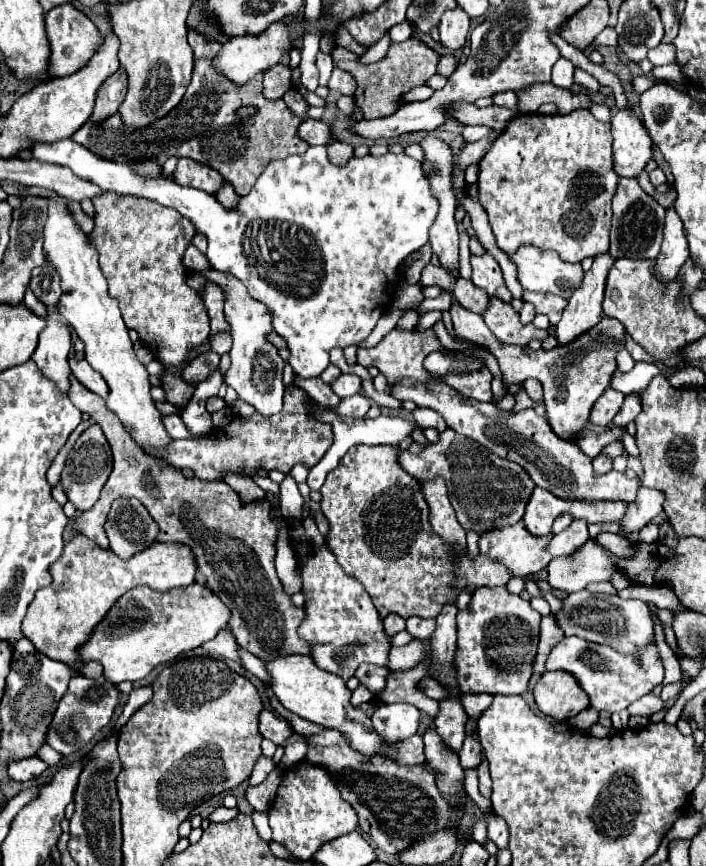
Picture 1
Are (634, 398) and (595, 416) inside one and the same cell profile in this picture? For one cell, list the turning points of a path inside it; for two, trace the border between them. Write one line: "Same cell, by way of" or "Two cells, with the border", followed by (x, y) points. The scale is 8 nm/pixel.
Two cells, with the border (612, 426), (612, 420), (614, 419), (614, 416), (616, 416), (616, 414), (620, 411), (620, 408), (622, 407), (624, 400), (626, 399), (626, 395)

